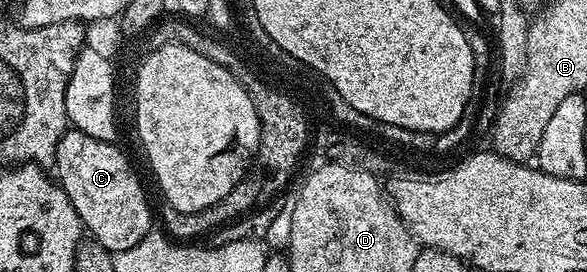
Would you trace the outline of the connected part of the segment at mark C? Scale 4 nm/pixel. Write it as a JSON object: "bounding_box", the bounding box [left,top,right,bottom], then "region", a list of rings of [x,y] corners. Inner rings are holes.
{"bounding_box":[54,129,154,253],"region":[[[69,129],[58,141],[54,164],[55,178],[66,197],[70,197],[85,232],[113,253],[134,249],[154,231],[148,191],[131,161],[116,146],[115,142],[107,143]]]}

